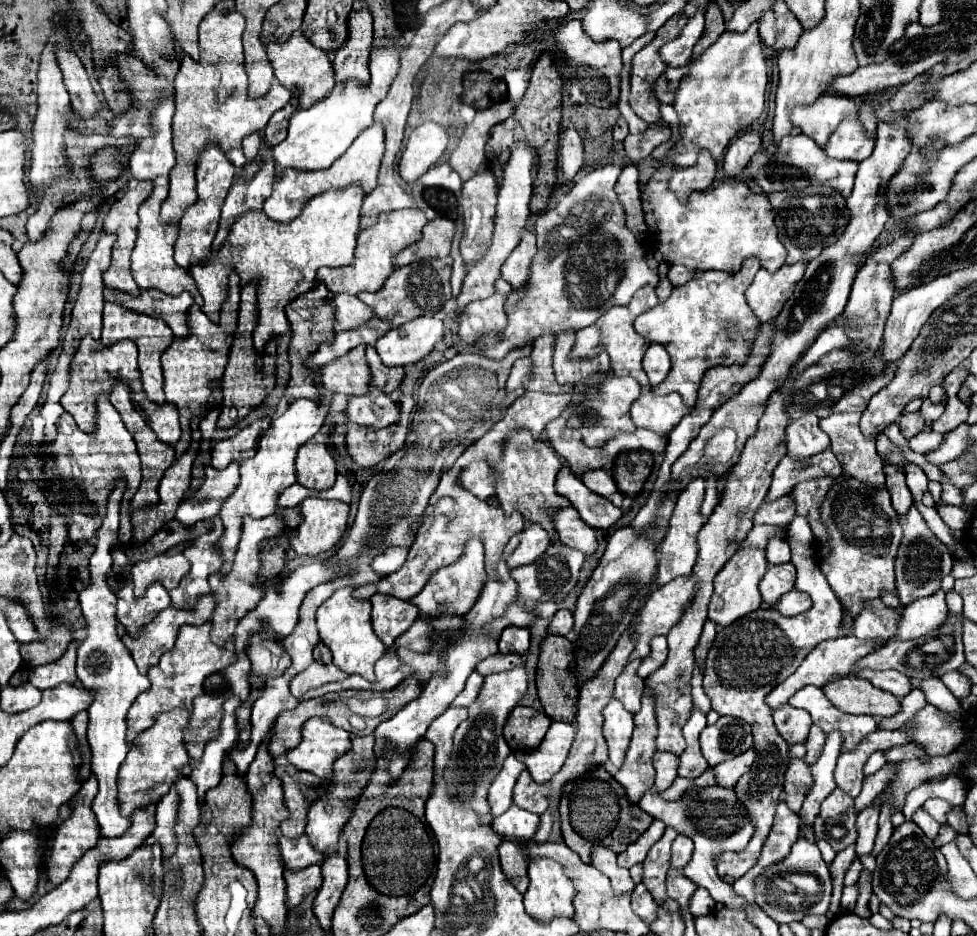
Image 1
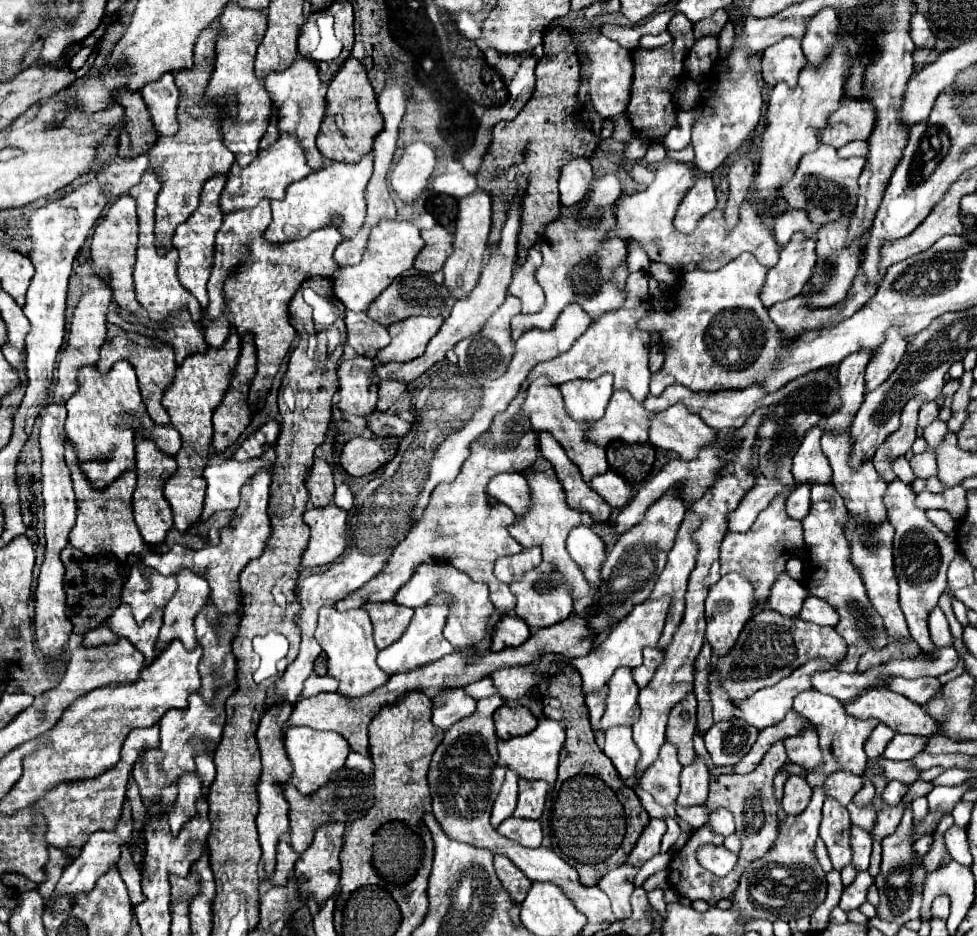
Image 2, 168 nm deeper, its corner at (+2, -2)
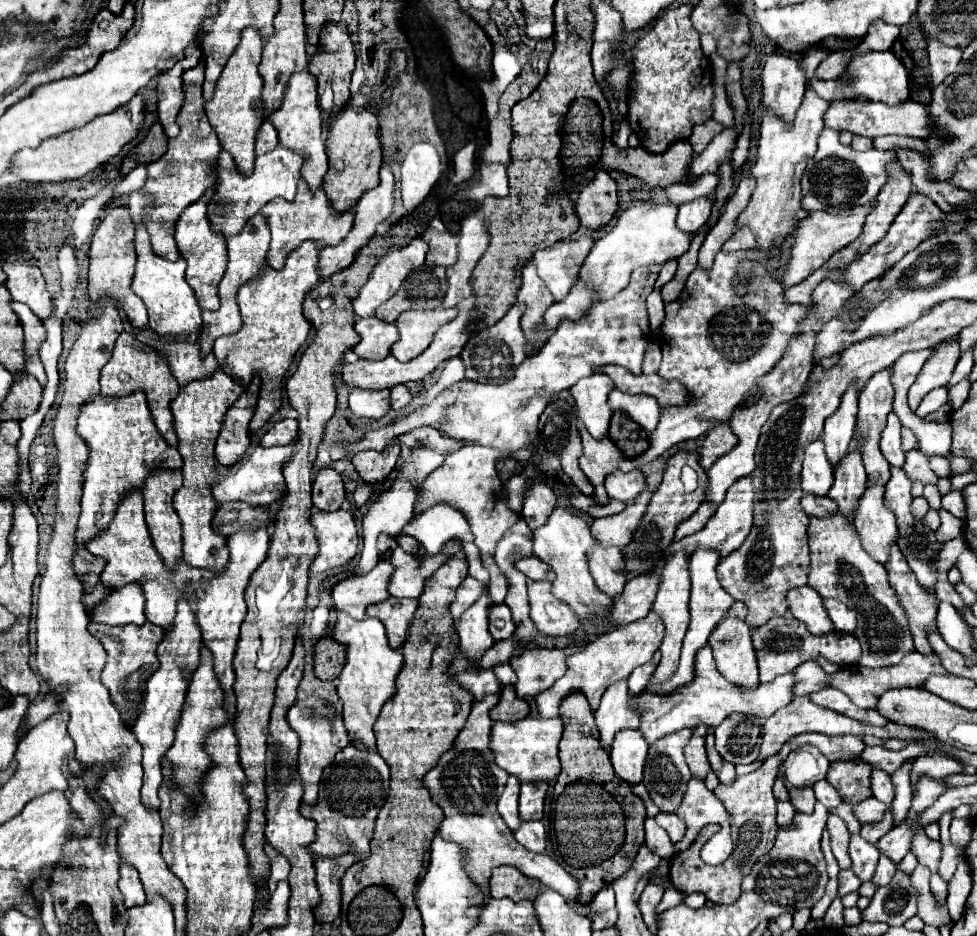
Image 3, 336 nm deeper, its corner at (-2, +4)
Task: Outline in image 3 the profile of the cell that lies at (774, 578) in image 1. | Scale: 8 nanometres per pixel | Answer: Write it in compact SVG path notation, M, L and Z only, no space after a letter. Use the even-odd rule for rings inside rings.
M798 586L788 590L788 610L790 614L804 622L812 634L828 634L834 632L832 622L828 622L828 614L824 612L820 594L810 586Z

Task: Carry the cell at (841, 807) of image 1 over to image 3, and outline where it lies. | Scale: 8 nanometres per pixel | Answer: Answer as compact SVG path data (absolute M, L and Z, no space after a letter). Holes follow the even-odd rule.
M830 814L828 816L828 832L830 832L830 842L832 842L832 852L834 852L840 868L850 868L850 856L848 856L850 832L848 832L844 820L836 814Z

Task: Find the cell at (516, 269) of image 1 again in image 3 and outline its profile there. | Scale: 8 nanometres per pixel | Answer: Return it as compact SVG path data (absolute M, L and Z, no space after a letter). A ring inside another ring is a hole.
M528 262L522 270L522 288L518 292L518 300L526 304L526 312L522 316L522 330L528 334L528 328L536 328L544 312L554 304L552 294L548 292L544 280L540 280L532 262Z

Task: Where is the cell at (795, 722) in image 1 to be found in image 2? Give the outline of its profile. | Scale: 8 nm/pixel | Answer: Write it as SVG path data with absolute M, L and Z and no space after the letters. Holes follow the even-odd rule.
M806 730L796 738L786 738L784 746L788 752L788 760L792 764L800 764L804 772L814 772L816 768L820 768L820 762L824 762L814 730Z

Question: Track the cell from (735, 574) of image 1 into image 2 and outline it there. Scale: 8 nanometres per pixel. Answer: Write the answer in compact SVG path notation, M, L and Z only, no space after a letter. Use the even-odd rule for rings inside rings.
M726 574L722 576L710 590L706 598L706 642L712 648L714 656L724 656L732 646L736 644L736 638L740 636L740 630L744 624L754 616L754 586L740 574Z

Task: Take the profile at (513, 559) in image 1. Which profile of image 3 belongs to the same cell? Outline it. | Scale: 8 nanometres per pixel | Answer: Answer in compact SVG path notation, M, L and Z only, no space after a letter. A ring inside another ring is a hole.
M536 556L518 560L516 568L530 580L548 580L548 582L552 582L552 568L544 560L540 560Z

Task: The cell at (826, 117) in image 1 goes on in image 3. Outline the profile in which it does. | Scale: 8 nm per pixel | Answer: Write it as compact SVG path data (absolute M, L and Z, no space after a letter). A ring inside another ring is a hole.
M836 100L830 104L828 112L824 114L824 124L836 132L852 132L858 136L888 136L888 134L900 134L900 136L912 136L912 138L924 138L928 136L928 110L926 106L906 100L896 106L888 106L882 102L862 102L862 100Z

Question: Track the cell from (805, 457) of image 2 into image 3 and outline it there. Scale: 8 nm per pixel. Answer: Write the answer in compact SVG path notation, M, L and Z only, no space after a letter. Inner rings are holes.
M814 440L808 444L804 452L804 464L802 464L802 490L812 492L816 496L826 496L828 488L832 486L832 464L826 458L824 442Z

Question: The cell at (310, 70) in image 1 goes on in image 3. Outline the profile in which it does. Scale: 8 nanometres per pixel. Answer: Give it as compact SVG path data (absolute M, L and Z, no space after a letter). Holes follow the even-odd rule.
M308 70L294 72L286 84L282 106L274 110L268 120L278 130L280 144L286 144L286 148L292 148L304 158L302 166L302 178L310 184L310 188L318 188L322 184L324 174L328 172L328 156L324 150L322 140L322 110L318 104L318 92L316 92L316 76L312 76Z

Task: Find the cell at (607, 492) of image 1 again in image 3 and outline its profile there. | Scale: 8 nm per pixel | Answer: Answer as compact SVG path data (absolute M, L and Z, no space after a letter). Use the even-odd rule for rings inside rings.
M614 470L612 474L606 476L608 496L614 500L620 500L620 502L634 500L644 488L646 488L646 478L642 476L640 470L632 470L632 472Z

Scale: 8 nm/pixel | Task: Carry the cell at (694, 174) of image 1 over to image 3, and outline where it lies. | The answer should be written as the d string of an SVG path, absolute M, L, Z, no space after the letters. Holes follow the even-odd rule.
M708 196L694 198L692 202L680 206L676 224L680 230L684 230L688 234L696 234L706 224L710 210L712 210L712 200Z

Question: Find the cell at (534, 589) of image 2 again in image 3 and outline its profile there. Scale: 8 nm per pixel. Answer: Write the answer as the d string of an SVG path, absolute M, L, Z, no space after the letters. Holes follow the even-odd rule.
M528 580L528 598L530 618L546 636L564 636L564 632L576 632L576 628L580 628L572 608L550 592L550 582Z

